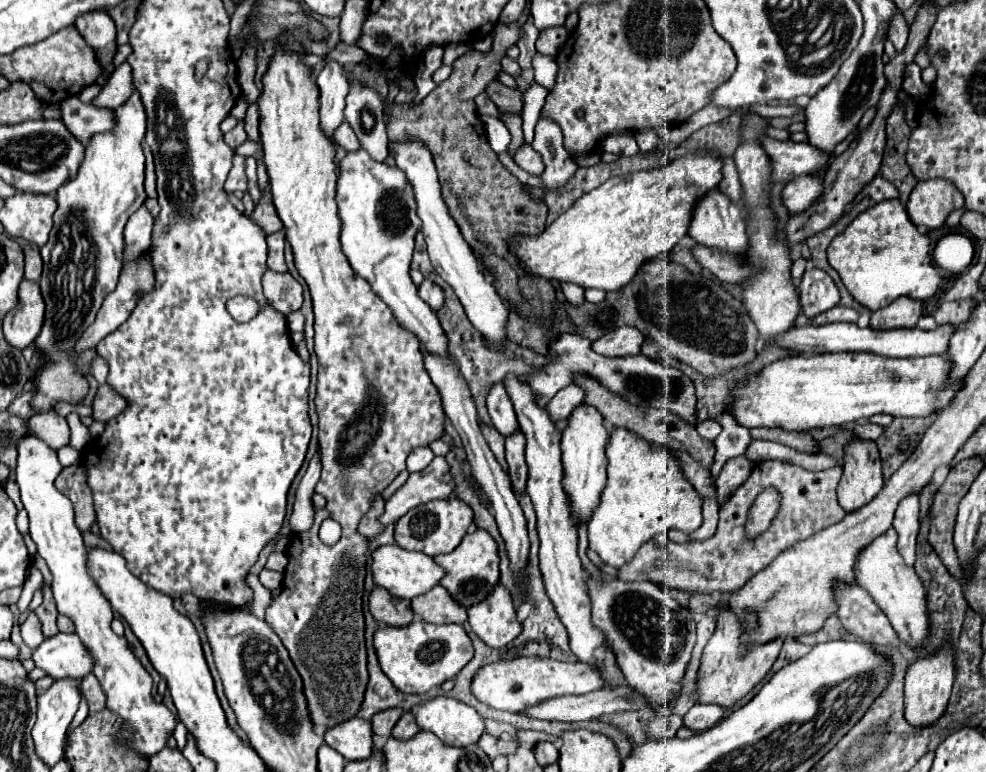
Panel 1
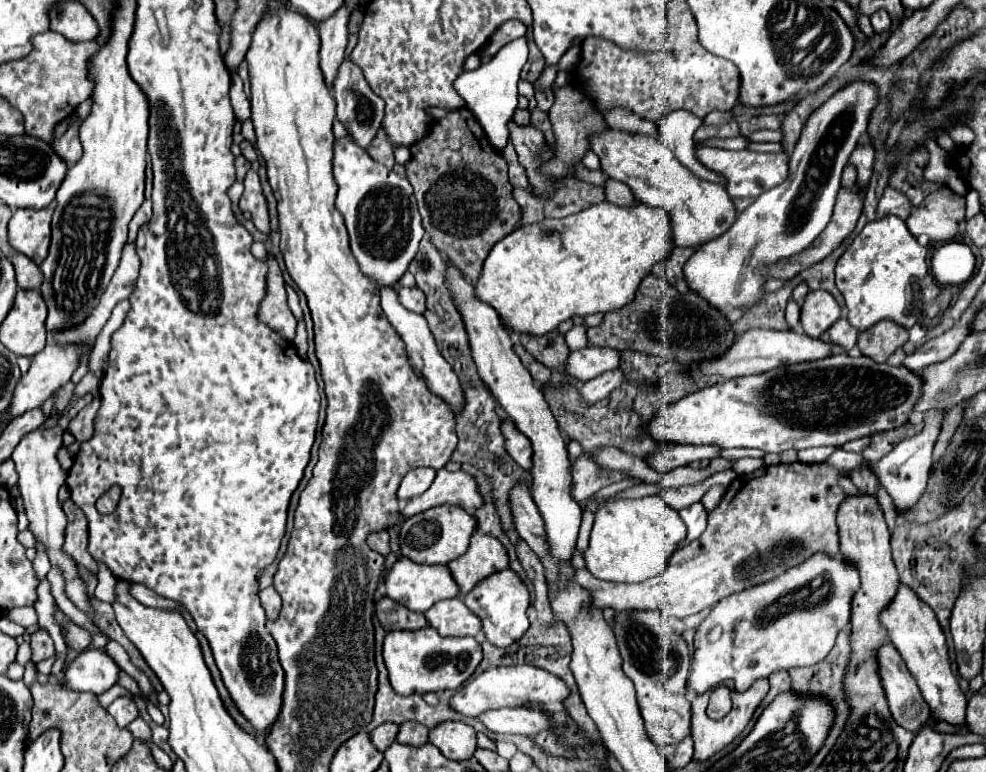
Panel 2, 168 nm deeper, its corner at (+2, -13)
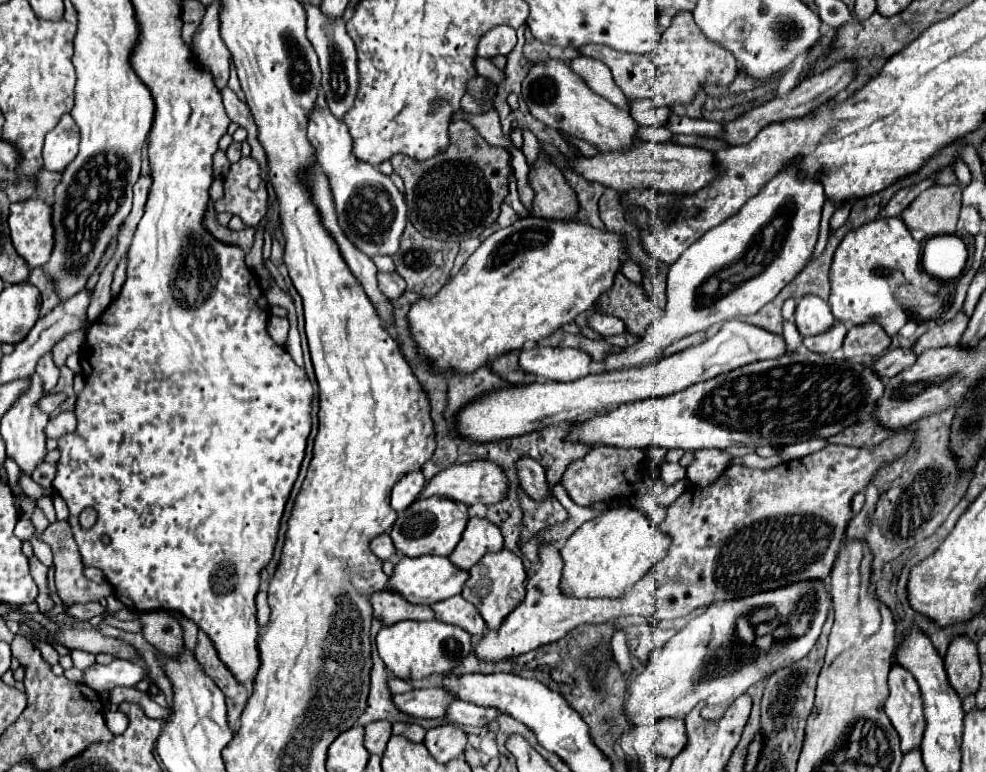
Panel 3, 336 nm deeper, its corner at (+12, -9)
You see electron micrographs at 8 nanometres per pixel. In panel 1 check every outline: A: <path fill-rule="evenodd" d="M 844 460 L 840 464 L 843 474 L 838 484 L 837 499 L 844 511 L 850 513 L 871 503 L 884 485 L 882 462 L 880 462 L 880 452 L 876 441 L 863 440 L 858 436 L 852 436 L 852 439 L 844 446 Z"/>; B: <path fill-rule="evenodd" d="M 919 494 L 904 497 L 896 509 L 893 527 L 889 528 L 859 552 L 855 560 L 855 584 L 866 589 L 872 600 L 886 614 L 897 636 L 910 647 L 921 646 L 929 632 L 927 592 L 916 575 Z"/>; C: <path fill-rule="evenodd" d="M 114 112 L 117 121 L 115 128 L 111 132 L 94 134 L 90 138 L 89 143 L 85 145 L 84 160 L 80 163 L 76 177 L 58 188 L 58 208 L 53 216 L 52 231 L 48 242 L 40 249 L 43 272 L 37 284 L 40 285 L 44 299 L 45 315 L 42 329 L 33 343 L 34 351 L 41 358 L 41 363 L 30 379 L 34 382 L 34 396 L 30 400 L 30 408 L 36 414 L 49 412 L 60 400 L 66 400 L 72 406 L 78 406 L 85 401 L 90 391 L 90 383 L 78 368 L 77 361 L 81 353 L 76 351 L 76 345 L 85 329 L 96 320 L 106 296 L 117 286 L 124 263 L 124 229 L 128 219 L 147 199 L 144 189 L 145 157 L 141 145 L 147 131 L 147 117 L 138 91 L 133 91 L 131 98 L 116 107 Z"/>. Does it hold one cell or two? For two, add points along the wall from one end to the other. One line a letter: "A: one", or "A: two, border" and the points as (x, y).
A: one
B: two, border (893, 526), (897, 533), (897, 551), (904, 562), (913, 567)
C: one

